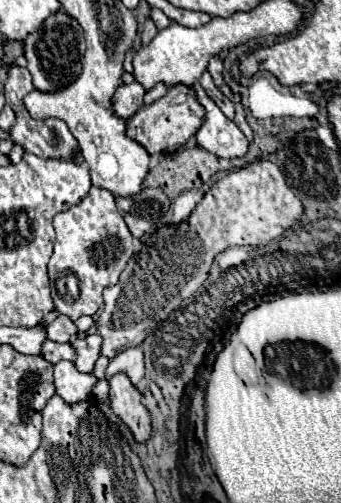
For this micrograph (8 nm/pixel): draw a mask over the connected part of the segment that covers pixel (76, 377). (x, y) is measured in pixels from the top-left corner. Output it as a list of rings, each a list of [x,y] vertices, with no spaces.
[[[59,362],[55,364],[55,388],[57,394],[67,402],[75,404],[81,400],[87,400],[91,396],[91,390],[97,382],[93,374],[79,372],[73,362]]]

